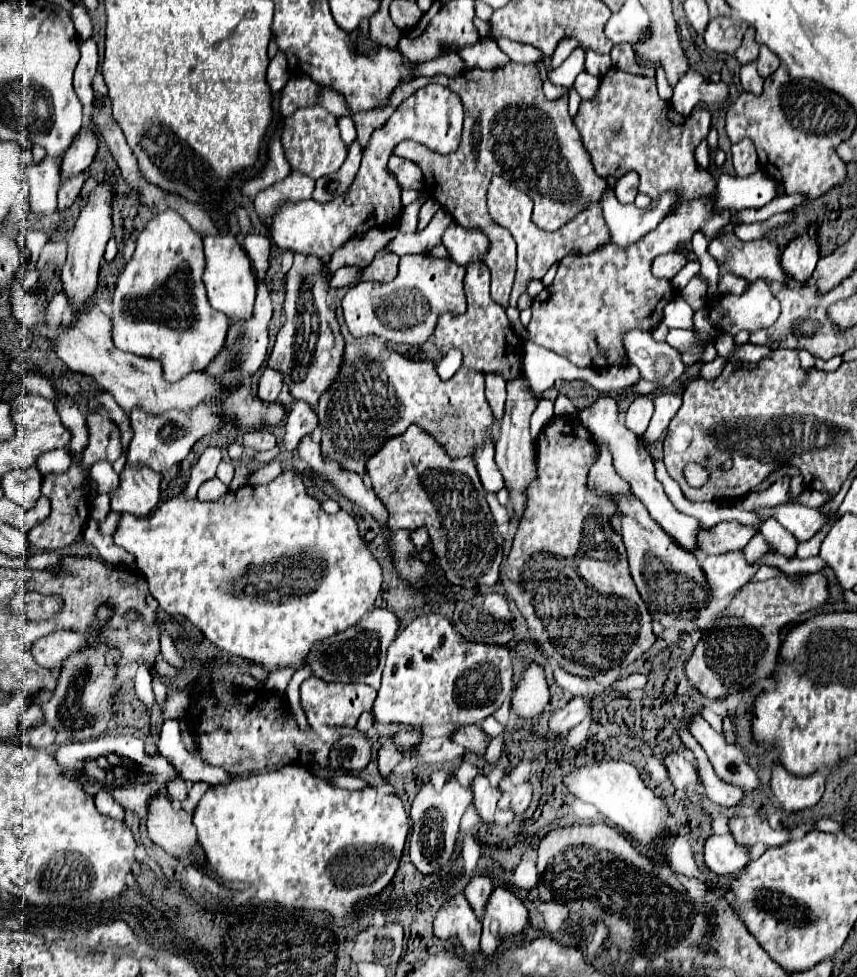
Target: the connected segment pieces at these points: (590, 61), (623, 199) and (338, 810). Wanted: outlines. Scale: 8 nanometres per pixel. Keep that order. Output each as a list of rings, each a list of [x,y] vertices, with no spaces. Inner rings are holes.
[[[585,50],[585,70],[597,78],[601,78],[611,68],[611,58],[603,56],[595,50]]]
[[[635,172],[625,174],[615,184],[615,194],[621,204],[631,204],[638,194],[639,176]]]
[[[283,766],[279,770],[269,770],[263,774],[251,774],[247,778],[235,778],[227,784],[215,784],[211,786],[203,798],[197,804],[197,812],[193,814],[193,824],[197,828],[199,834],[199,842],[209,858],[211,868],[225,880],[243,880],[249,882],[251,886],[267,886],[269,890],[275,892],[275,902],[283,908],[301,908],[301,910],[323,910],[329,912],[333,916],[335,922],[345,924],[349,922],[351,914],[355,912],[357,904],[365,898],[371,898],[375,894],[379,894],[395,876],[401,854],[403,854],[403,846],[405,846],[405,838],[409,832],[409,818],[405,814],[405,808],[401,804],[401,800],[397,796],[379,796],[375,788],[365,788],[361,792],[349,792],[349,790],[341,790],[331,786],[329,780],[313,776],[305,766]]]

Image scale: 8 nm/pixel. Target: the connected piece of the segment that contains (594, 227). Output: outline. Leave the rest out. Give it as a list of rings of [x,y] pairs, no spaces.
[[[493,176],[487,192],[487,210],[491,218],[499,224],[505,226],[511,236],[515,238],[517,246],[517,274],[515,274],[515,286],[511,292],[511,306],[517,306],[519,296],[527,290],[527,284],[531,280],[541,280],[545,272],[559,262],[561,258],[569,254],[589,254],[605,244],[609,244],[609,230],[605,226],[605,220],[601,216],[601,204],[595,202],[593,206],[587,206],[579,216],[569,220],[565,226],[561,226],[557,232],[547,232],[537,228],[531,222],[531,198],[511,186],[503,176]]]

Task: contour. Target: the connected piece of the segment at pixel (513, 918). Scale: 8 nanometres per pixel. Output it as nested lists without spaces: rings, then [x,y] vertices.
[[[495,886],[489,894],[489,902],[483,914],[483,934],[481,934],[481,950],[487,958],[493,956],[497,946],[501,944],[501,936],[519,934],[527,924],[527,910],[523,902],[507,888]]]

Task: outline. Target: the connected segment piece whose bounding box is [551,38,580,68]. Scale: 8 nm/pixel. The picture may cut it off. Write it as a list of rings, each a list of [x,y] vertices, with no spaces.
[[[568,38],[561,41],[552,56],[551,67],[559,67],[564,62],[564,60],[571,54],[571,52],[578,47],[580,47],[580,44],[574,38]]]

